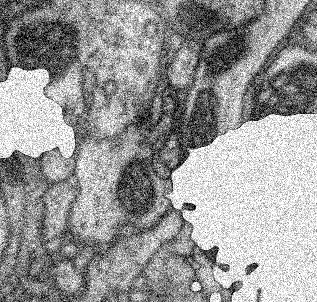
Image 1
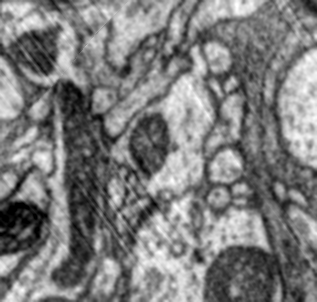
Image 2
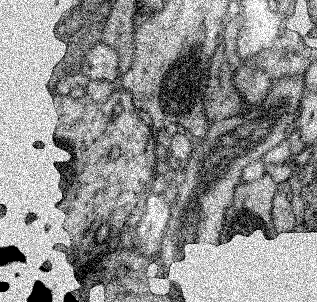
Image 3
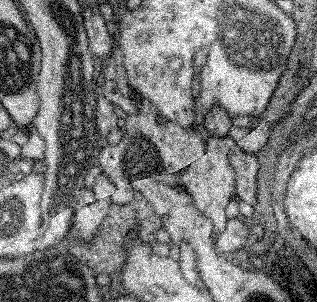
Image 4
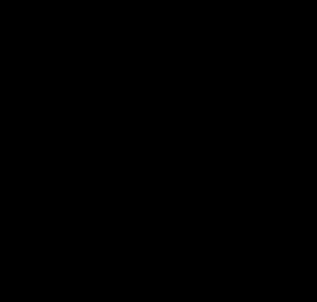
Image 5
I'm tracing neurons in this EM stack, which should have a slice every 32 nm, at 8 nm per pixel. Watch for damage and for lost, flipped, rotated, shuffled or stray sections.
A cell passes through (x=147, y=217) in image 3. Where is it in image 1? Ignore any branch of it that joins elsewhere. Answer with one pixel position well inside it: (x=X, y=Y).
(x=180, y=73)

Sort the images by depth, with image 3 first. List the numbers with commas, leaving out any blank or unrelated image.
3, 2, 4, 1

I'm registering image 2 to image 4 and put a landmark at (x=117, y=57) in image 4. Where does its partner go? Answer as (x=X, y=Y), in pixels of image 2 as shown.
(x=128, y=257)

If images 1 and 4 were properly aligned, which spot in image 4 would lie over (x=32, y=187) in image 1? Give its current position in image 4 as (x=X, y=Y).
(x=269, y=157)

